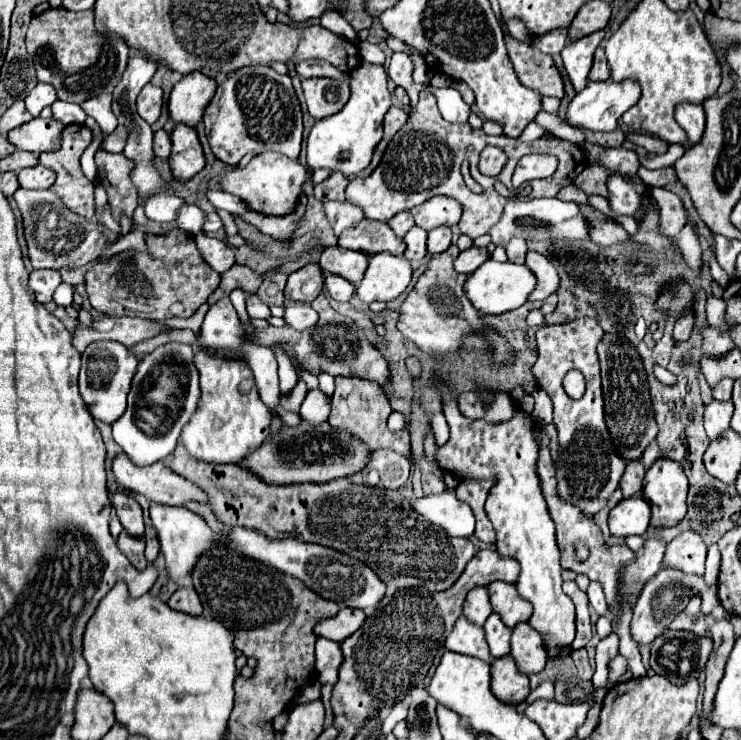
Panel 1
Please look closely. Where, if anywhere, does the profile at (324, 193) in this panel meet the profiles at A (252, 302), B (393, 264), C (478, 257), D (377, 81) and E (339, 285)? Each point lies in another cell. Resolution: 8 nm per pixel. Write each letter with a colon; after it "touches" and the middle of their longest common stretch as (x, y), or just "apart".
A: apart
B: apart
C: apart
D: touches (342, 174)
E: apart

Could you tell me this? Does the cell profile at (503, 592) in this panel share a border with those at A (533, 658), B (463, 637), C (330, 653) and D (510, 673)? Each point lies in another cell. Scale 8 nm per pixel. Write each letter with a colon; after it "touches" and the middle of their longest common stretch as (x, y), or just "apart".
A: touches (520, 622)
B: apart
C: apart
D: apart

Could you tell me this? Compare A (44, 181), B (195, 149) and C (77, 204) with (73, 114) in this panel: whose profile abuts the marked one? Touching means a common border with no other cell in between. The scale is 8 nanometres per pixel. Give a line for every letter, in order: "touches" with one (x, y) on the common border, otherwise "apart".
A: apart
B: apart
C: touches (73, 124)

